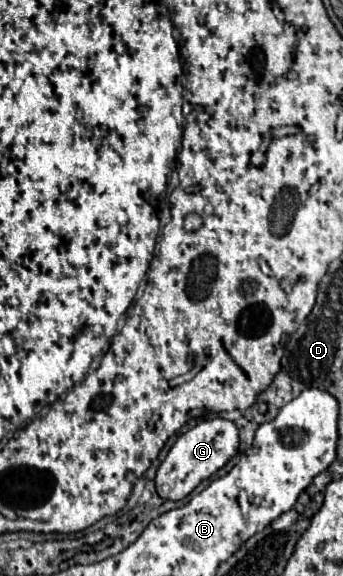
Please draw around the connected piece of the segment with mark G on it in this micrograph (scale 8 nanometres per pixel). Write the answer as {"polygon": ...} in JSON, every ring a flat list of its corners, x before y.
{"polygon":[[208,419,200,421,196,427,178,437,166,459,162,461,156,473,156,491,162,499,180,501,194,491,194,487,222,469,238,453,238,429,226,419]]}

